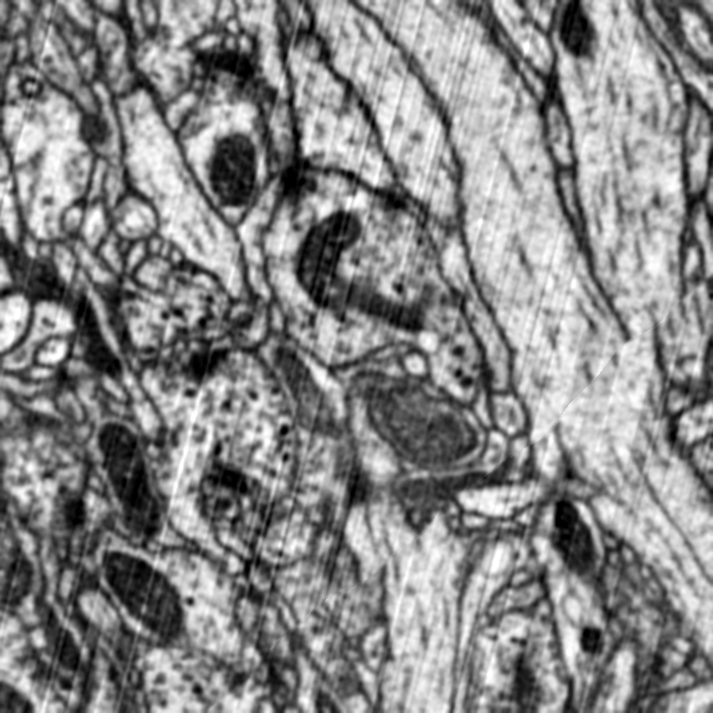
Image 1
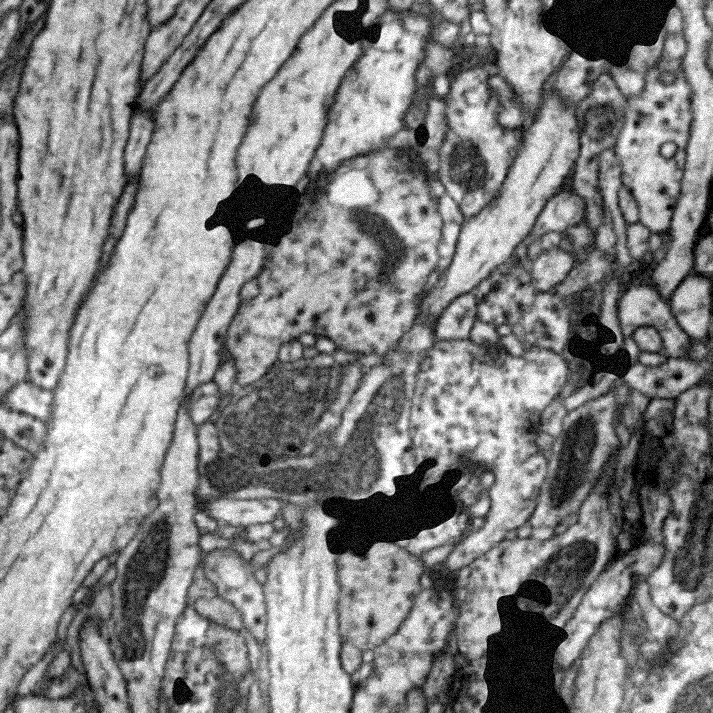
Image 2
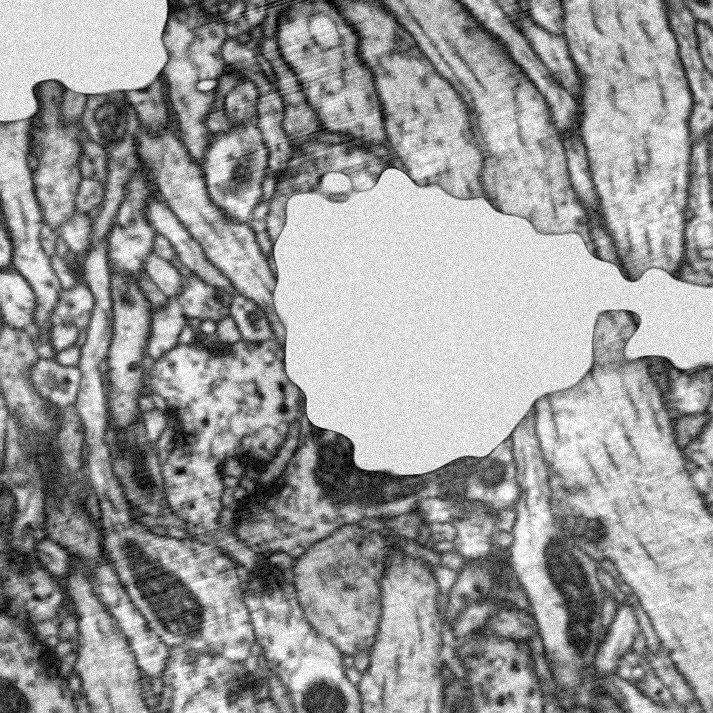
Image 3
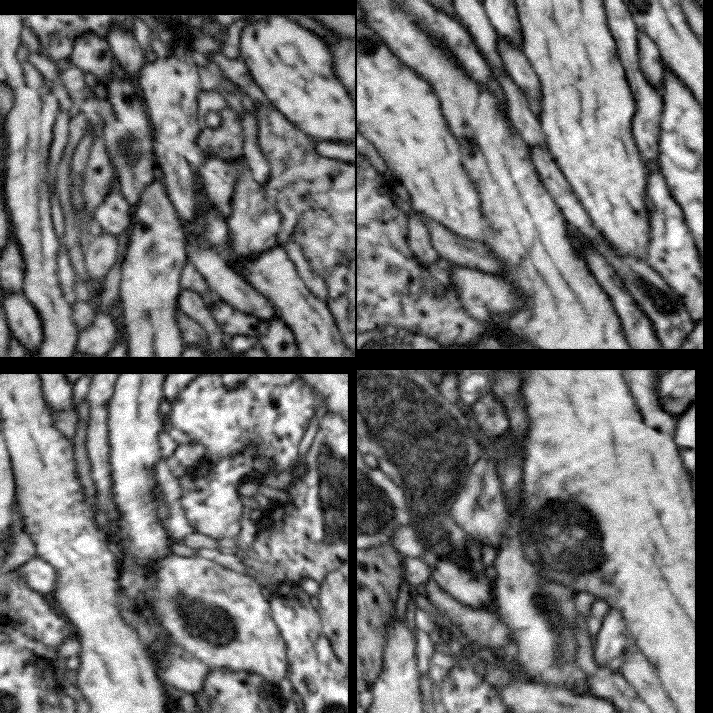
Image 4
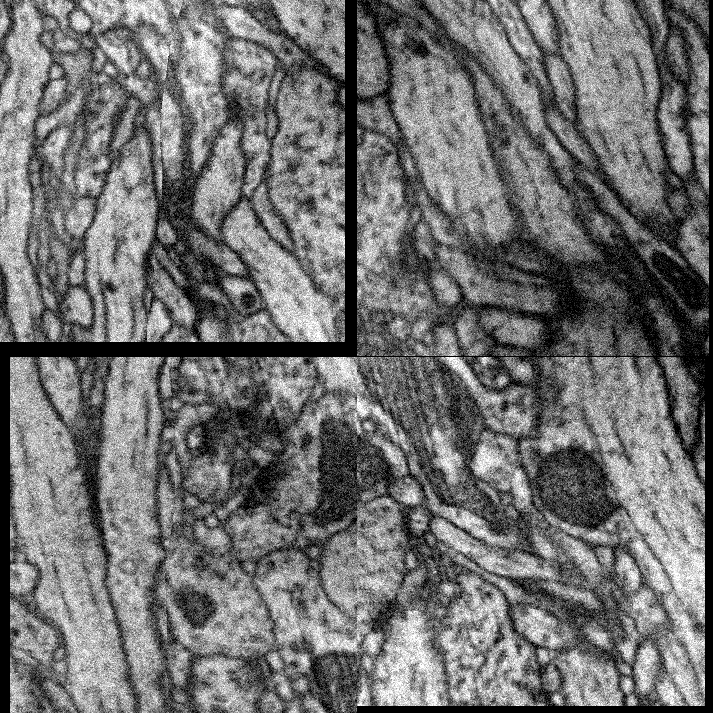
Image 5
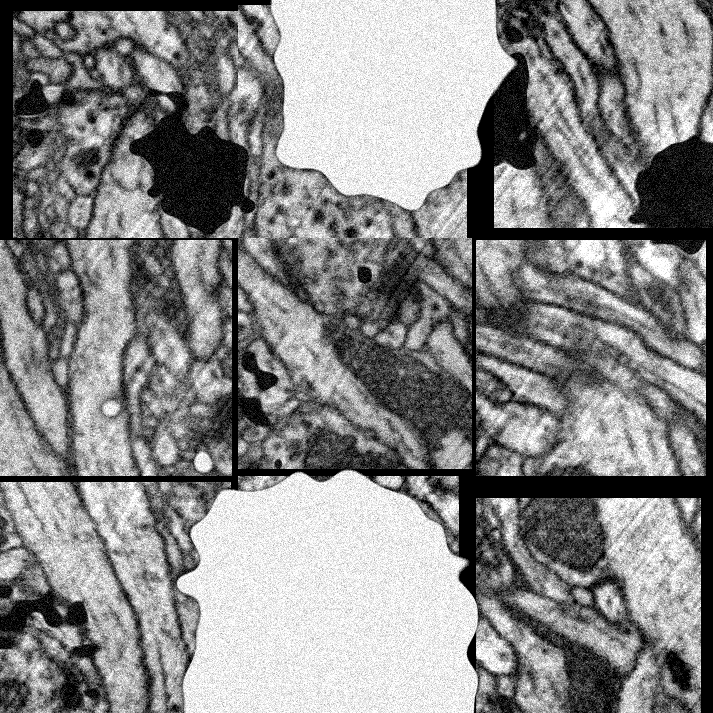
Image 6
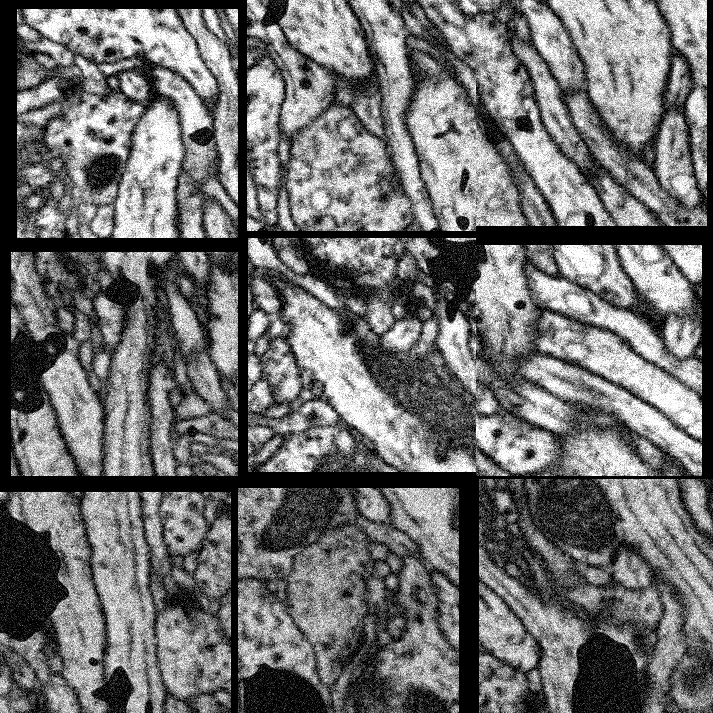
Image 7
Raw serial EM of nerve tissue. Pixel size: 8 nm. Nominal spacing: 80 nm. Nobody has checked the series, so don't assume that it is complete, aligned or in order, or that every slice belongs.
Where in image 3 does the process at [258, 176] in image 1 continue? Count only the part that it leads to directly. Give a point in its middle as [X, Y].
[236, 162]

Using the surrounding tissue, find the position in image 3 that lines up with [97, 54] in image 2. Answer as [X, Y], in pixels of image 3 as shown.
[615, 54]

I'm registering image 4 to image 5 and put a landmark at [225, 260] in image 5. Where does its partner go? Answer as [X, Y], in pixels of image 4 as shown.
[262, 309]

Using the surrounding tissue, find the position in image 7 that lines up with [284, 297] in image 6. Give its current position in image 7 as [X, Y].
[303, 291]

